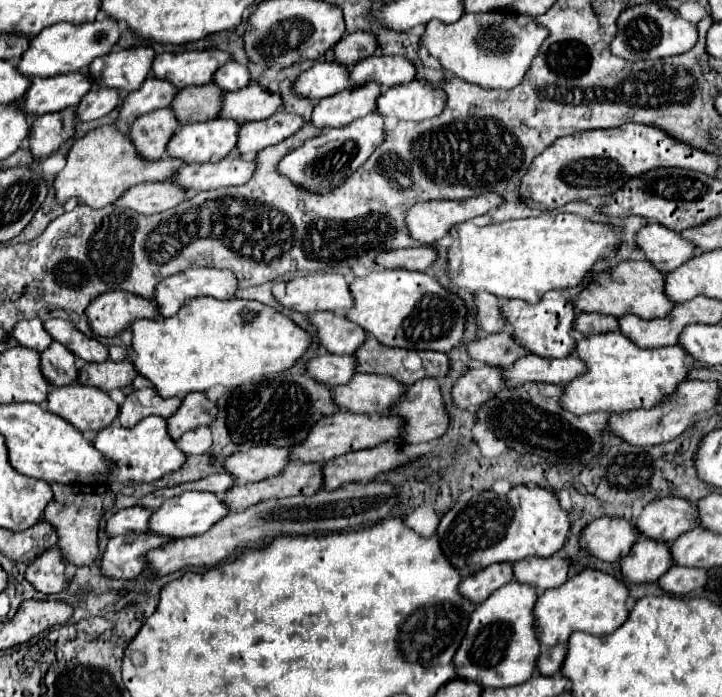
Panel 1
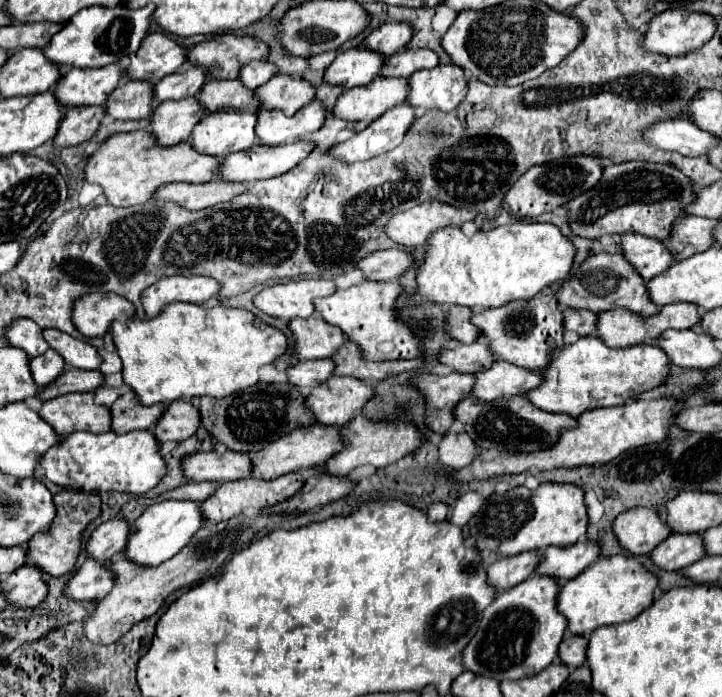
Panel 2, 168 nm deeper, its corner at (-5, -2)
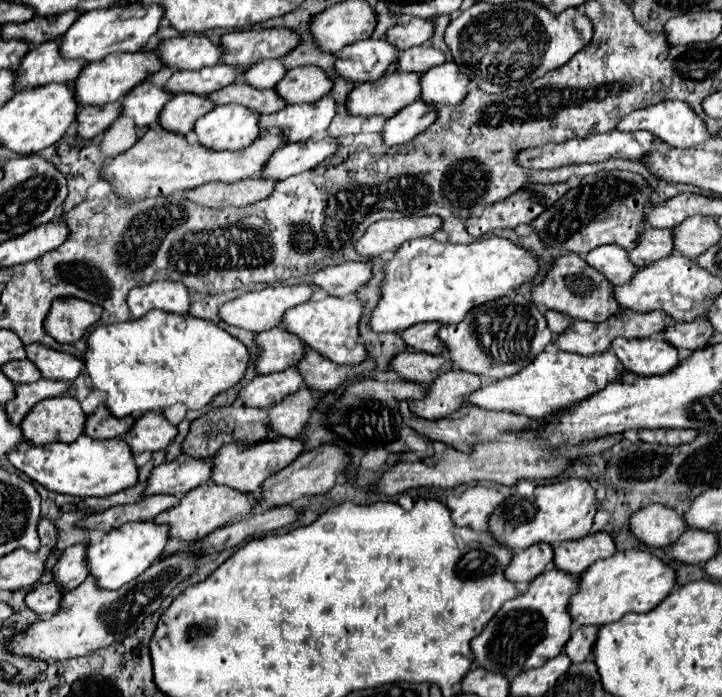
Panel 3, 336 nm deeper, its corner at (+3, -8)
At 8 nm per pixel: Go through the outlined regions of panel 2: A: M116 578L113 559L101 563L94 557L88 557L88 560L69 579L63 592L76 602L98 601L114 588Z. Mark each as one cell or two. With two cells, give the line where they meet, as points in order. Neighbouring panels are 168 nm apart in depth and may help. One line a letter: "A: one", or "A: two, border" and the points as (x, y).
A: one

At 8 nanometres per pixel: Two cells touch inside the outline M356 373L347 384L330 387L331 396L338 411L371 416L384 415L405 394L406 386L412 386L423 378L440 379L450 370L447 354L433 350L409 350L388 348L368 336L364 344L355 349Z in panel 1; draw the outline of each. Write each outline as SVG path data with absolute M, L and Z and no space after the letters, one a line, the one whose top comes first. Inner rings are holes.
M368 336L364 344L355 349L353 353L355 358L356 373L380 374L391 376L404 387L412 386L415 382L423 378L440 379L450 370L447 354L433 350L409 350L403 348L388 348L386 345L379 344L379 341L373 336Z
M355 373L347 384L330 387L338 411L384 415L405 394L402 383L380 374Z

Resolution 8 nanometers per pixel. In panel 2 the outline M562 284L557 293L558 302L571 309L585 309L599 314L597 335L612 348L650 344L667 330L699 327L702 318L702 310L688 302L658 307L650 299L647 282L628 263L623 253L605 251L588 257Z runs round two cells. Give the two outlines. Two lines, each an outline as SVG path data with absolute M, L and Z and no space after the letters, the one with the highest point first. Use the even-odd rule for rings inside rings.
M605 251L588 257L562 284L557 293L558 302L571 309L590 310L600 315L601 312L621 308L630 310L642 318L651 318L660 310L650 299L647 282L632 264L628 263L623 253L613 254Z
M678 302L660 307L659 312L651 318L642 318L630 310L616 308L601 312L598 316L599 338L603 338L604 343L612 348L629 348L630 346L639 346L645 343L650 344L656 341L667 330L683 330L685 328L699 327L702 318L702 310L695 304L688 302Z

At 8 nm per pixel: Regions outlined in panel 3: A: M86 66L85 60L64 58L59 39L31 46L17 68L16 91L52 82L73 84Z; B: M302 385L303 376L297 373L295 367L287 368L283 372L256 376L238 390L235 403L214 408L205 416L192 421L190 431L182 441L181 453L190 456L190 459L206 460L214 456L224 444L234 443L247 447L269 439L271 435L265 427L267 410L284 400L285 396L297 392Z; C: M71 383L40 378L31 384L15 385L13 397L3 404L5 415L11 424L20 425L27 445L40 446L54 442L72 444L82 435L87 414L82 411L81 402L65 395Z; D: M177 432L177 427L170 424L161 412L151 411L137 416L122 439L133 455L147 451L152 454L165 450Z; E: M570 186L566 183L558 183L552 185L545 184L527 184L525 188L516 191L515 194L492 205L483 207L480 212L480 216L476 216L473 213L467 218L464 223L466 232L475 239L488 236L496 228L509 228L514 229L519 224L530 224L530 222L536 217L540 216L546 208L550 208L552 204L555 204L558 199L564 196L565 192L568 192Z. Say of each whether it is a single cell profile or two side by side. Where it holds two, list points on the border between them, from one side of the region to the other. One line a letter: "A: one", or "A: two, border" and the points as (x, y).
A: one
B: two, border (236, 402), (242, 406), (260, 407), (266, 411)
C: two, border (64, 395), (58, 394), (40, 399), (18, 424)
D: one
E: one

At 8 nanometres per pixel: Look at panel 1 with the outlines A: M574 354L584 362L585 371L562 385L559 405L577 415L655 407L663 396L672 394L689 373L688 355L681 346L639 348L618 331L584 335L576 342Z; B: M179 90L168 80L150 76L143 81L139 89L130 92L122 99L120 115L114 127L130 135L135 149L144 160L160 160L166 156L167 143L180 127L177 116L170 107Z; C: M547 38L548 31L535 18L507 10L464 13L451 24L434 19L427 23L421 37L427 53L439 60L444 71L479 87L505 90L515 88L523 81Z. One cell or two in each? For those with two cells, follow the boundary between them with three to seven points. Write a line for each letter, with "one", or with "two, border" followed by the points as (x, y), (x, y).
A: one
B: two, border (169, 107), (151, 109), (138, 115), (132, 121), (129, 133)
C: one

